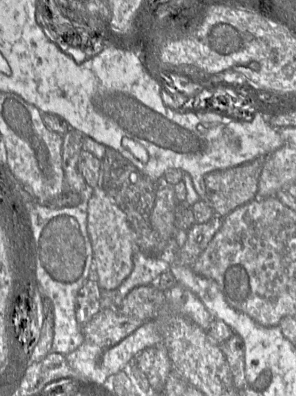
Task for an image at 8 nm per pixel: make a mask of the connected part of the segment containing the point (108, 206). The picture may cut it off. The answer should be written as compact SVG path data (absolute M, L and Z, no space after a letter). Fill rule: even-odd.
M100 186L89 189L85 195L83 207L87 212L87 231L93 252L91 279L96 279L102 290L115 290L133 270L133 254L137 250L135 231L129 223L127 215Z

